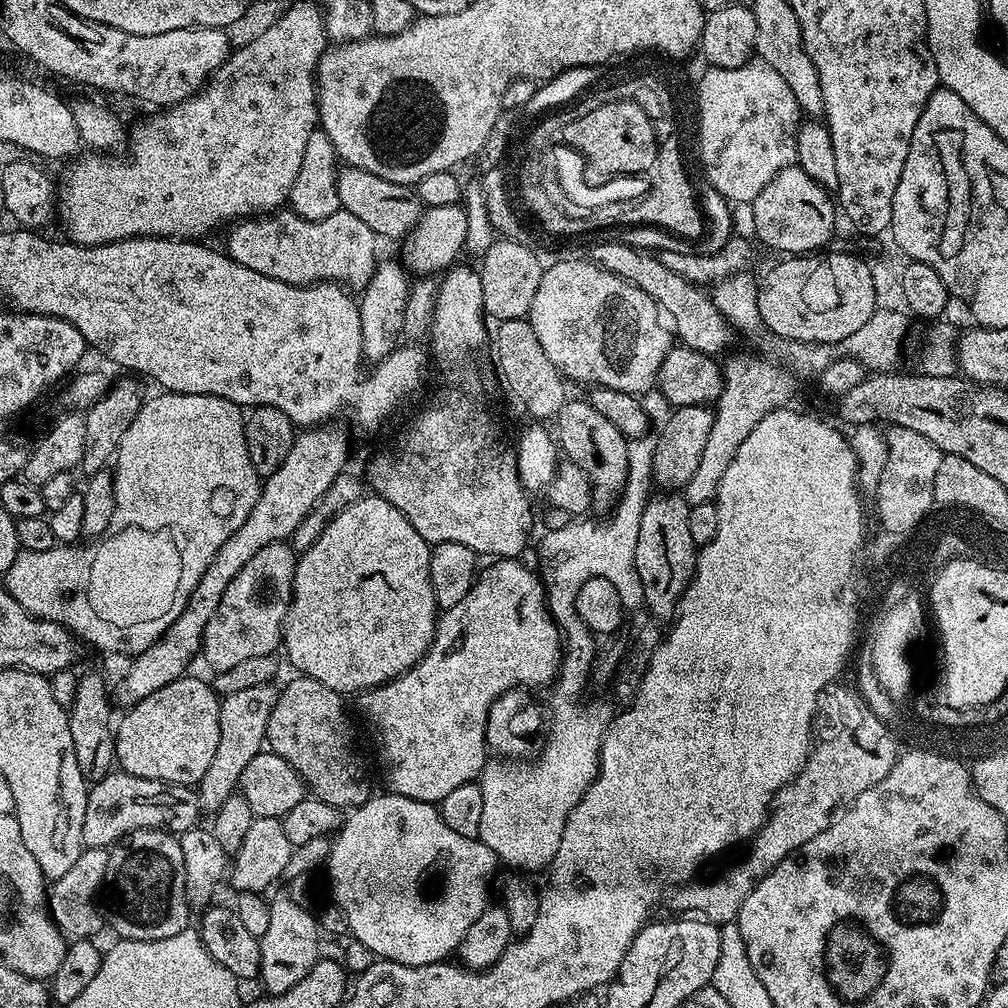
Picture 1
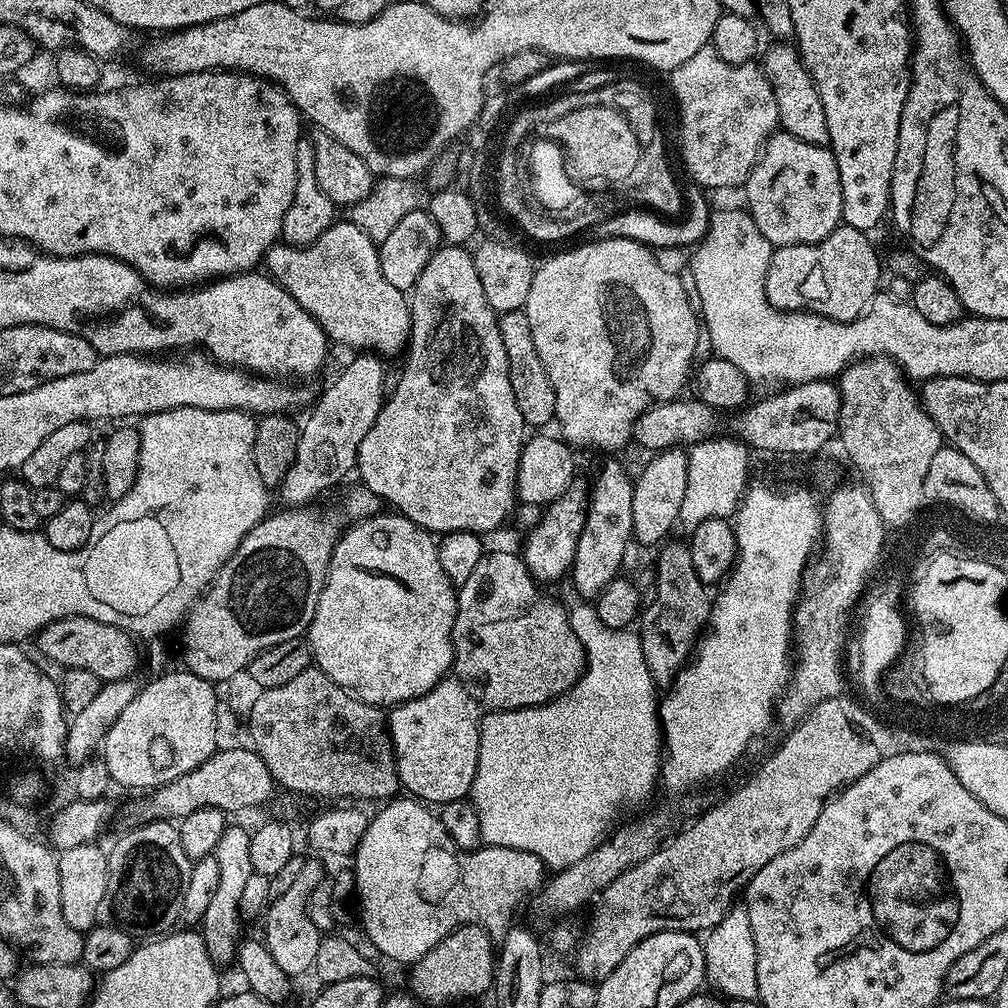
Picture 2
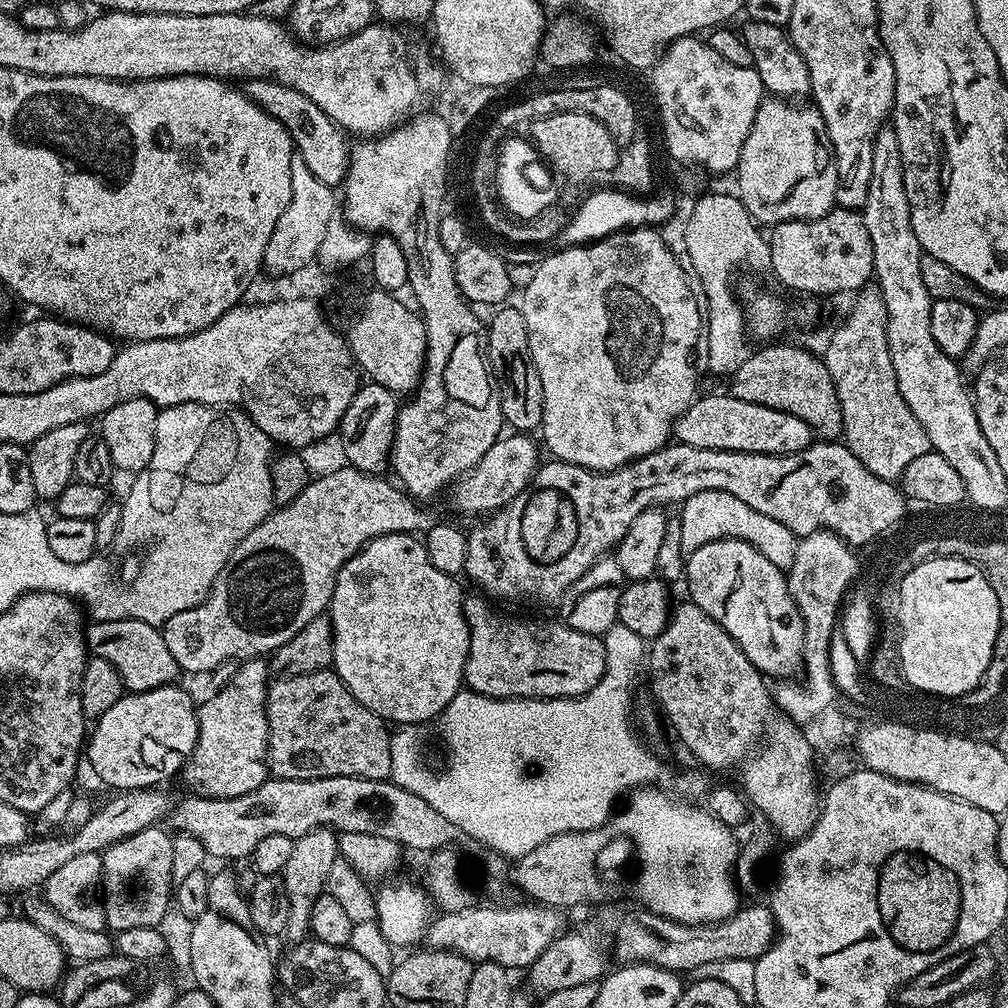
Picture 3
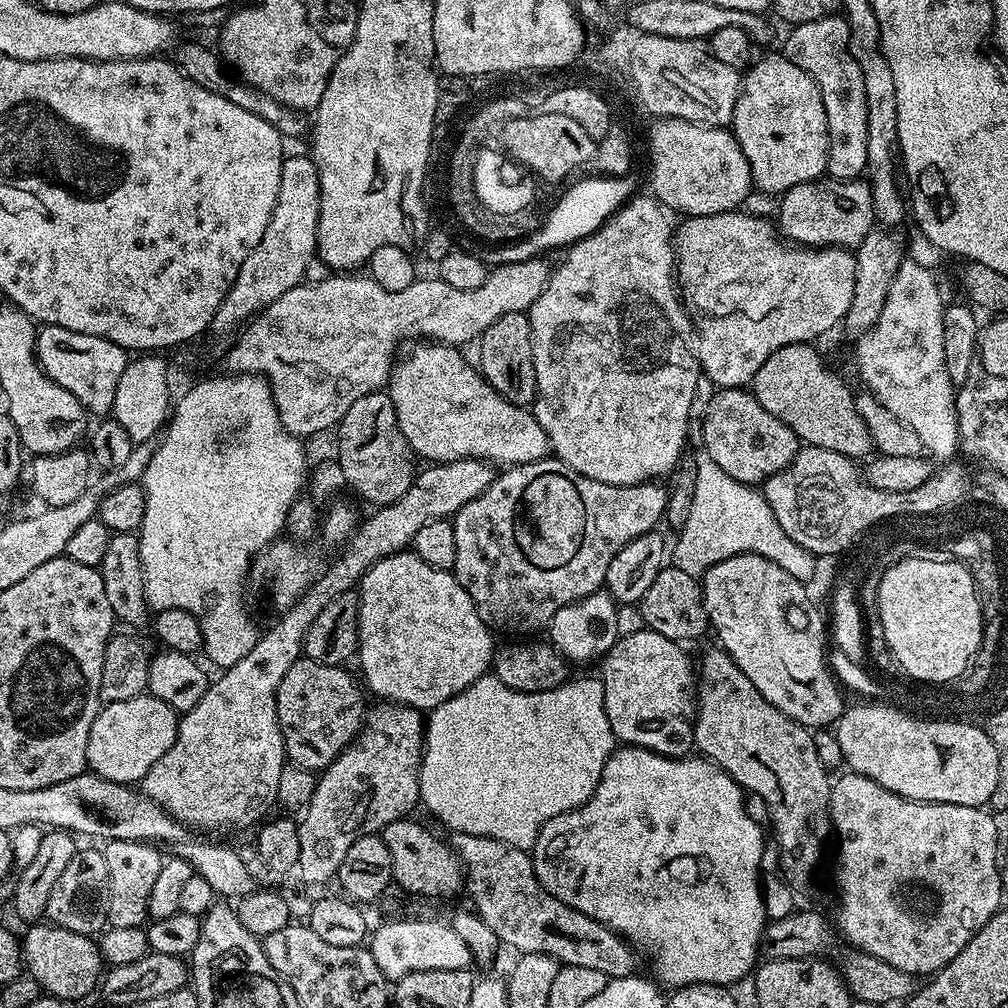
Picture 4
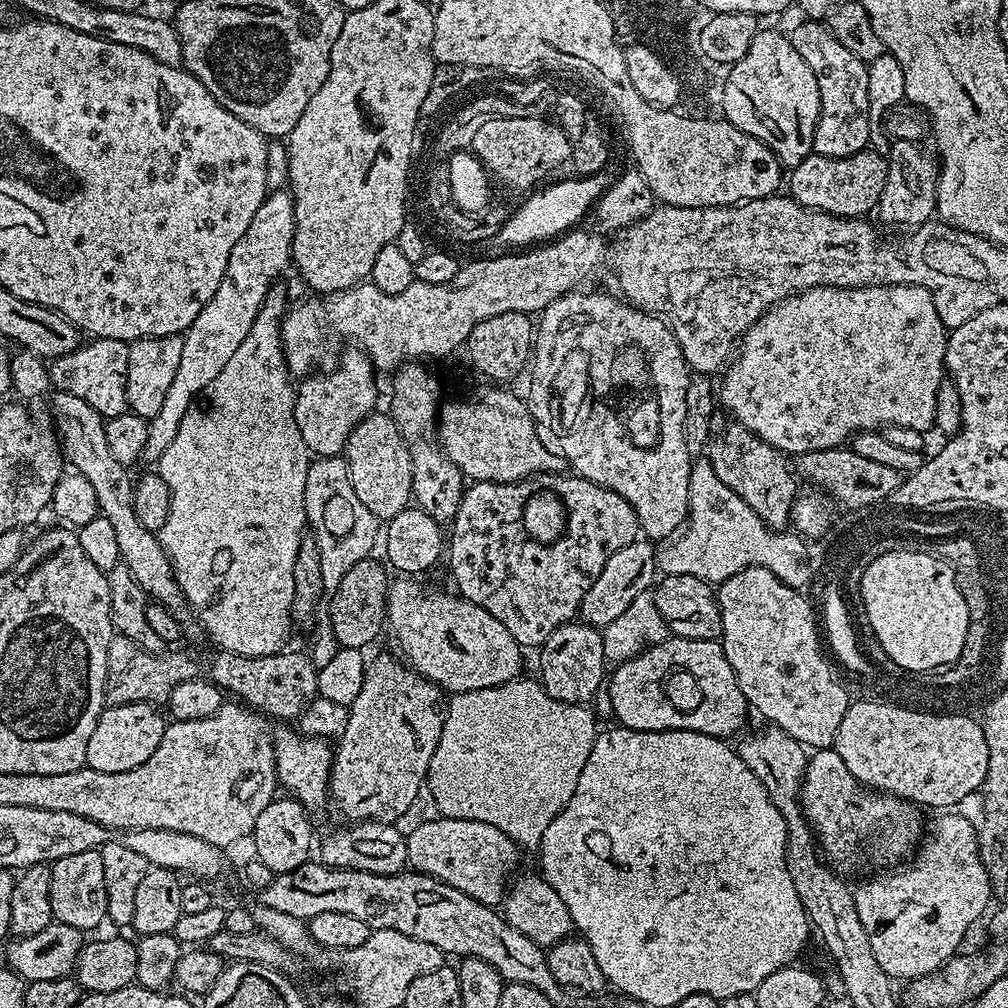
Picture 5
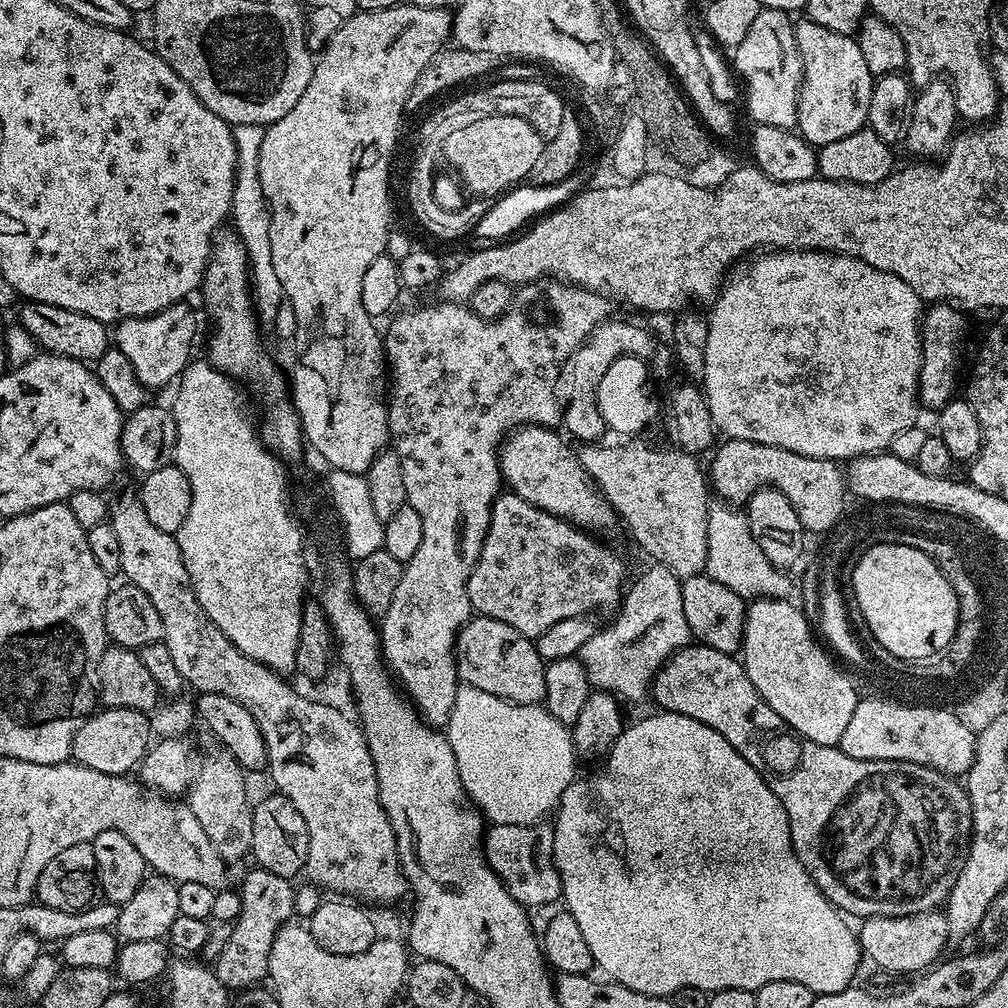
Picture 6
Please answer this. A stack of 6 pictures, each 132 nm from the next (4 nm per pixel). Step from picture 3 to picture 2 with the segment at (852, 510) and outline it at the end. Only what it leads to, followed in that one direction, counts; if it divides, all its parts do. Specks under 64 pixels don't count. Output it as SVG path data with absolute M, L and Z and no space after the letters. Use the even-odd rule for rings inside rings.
M579 486L567 488L557 500L543 509L540 521L528 532L524 540L522 557L524 565L530 570L531 579L536 582L544 580L565 579L566 573L574 562L574 554L578 546L578 538L582 534L584 514L588 510L589 493Z

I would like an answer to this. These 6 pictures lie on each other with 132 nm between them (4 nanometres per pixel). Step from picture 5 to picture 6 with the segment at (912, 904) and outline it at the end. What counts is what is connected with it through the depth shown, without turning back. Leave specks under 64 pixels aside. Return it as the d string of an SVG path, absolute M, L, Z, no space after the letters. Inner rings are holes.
M933 910L913 916L874 916L863 921L859 935L872 936L872 952L880 964L888 964L892 972L919 974L941 959L944 944L949 943L948 923L943 911Z

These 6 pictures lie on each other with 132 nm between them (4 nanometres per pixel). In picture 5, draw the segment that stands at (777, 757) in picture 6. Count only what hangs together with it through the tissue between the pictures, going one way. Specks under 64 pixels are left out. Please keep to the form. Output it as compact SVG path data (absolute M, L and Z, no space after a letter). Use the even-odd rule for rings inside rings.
M669 635L668 638L662 642L658 642L657 645L650 645L639 656L634 657L632 660L628 660L624 663L617 663L614 670L616 673L611 673L610 681L606 690L606 695L608 696L610 702L612 703L612 714L614 718L618 718L617 723L621 727L629 728L630 730L642 730L643 732L661 732L662 730L690 730L691 732L697 732L698 734L706 734L707 736L718 736L721 738L732 738L732 735L743 726L748 720L748 715L750 715L750 709L748 707L748 700L742 694L742 686L738 686L738 678L734 674L734 670L730 666L730 662L726 658L724 653L724 645L720 640L695 640L694 638L682 638L681 636ZM832 748L809 755L808 770L800 785L800 809L816 833L824 859L841 874L868 868L872 860L900 860L922 840L922 832L920 836L919 830L912 828L913 805L898 796L866 790Z

